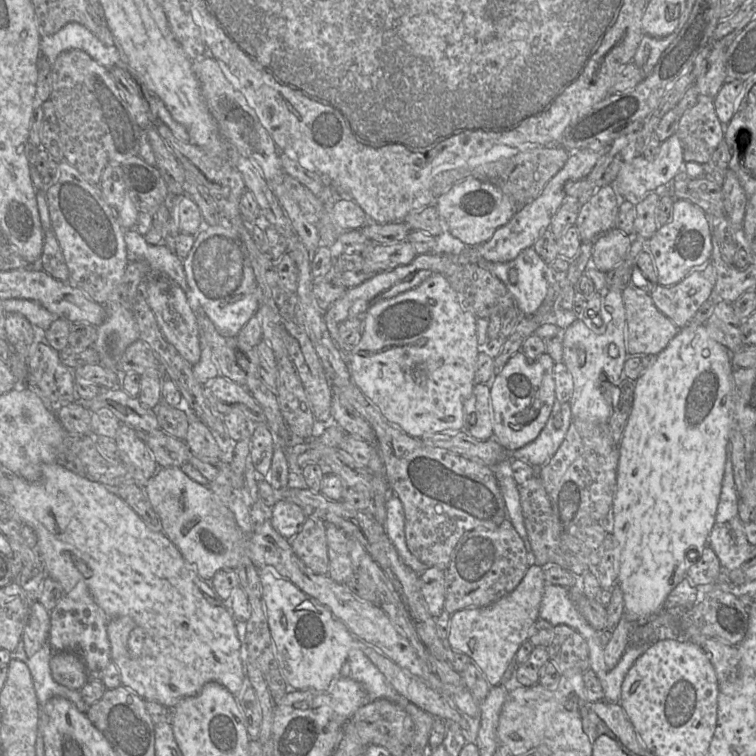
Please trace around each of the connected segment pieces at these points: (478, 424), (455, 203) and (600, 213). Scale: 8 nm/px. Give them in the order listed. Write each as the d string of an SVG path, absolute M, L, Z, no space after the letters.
M475 384L471 396L464 405L462 431L480 441L493 438L489 384Z
M467 178L439 196L434 204L444 220L444 228L467 247L487 242L494 232L505 225L517 212L516 205L495 185L474 178Z
M612 185L600 187L581 206L575 226L582 243L593 242L599 235L616 227L620 197Z

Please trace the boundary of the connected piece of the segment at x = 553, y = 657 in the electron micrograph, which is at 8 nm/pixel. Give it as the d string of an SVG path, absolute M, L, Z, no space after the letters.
M568 625L554 626L553 639L547 651L549 660L556 665L562 676L584 673L590 669L586 640Z

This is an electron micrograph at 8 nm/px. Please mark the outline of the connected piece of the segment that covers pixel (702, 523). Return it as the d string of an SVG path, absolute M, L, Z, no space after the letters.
M686 325L678 331L667 347L656 356L652 366L635 381L631 412L619 444L616 493L613 501L613 534L620 545L618 584L624 596L624 613L631 623L636 623L638 619L649 619L663 609L667 596L684 578L686 578L687 569L692 564L686 557L688 548L696 547L697 551L702 553L704 547L708 545L709 535L715 523L722 490L727 445L729 443L733 417L732 374L734 368L731 364L731 354L733 353L708 334L705 325Z

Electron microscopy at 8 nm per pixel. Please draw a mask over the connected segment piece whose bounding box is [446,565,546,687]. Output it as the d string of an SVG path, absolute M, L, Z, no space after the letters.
M532 565L513 591L493 604L466 608L452 614L446 645L472 658L490 687L501 684L503 675L519 647L528 640L534 623L539 619L545 584L544 569L539 565Z

